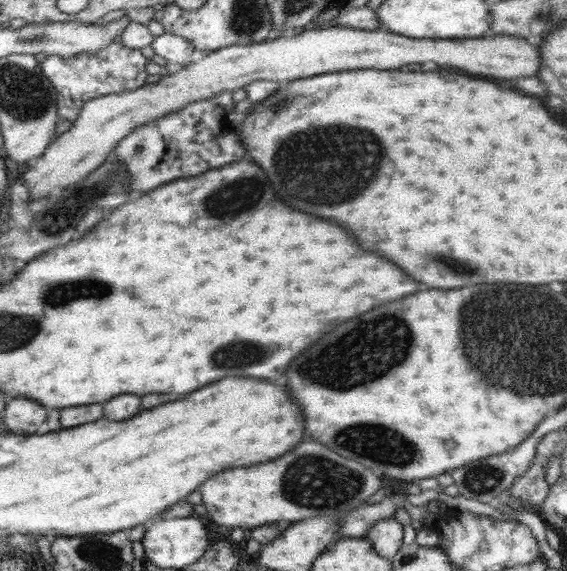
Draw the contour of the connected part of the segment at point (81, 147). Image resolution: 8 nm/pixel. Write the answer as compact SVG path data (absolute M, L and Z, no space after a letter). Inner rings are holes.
M331 26L327 29L305 30L297 36L285 35L273 41L261 44L233 45L205 56L197 64L189 64L174 69L154 83L145 84L138 89L123 94L112 94L93 99L84 105L80 116L72 124L72 128L60 134L45 150L42 156L36 158L30 168L22 175L23 183L30 193L29 201L35 202L49 196L56 188L67 188L83 181L90 173L103 166L111 157L118 143L127 137L137 126L145 125L159 119L168 113L183 109L186 105L197 101L205 101L223 91L241 89L248 83L265 80L279 81L284 84L293 80L320 76L345 70L377 69L397 70L401 65L409 63L433 62L438 69L461 69L471 75L495 77L495 79L515 79L521 75L535 75L539 69L538 45L529 44L511 35L488 34L481 38L437 39L425 40L390 34L383 29L361 30L356 28Z

